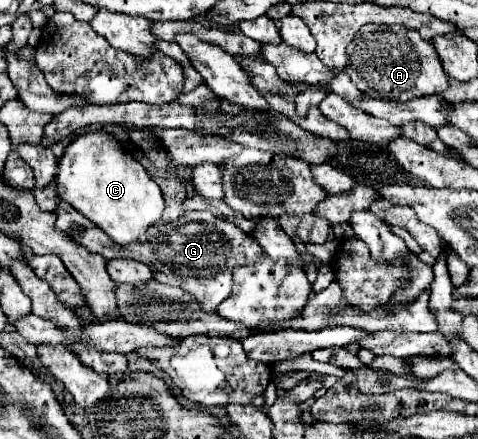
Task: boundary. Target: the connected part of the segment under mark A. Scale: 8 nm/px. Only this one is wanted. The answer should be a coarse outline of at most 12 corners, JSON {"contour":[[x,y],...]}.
{"contour":[[363,25],[347,73],[393,101],[449,87],[433,41],[405,25]]}

